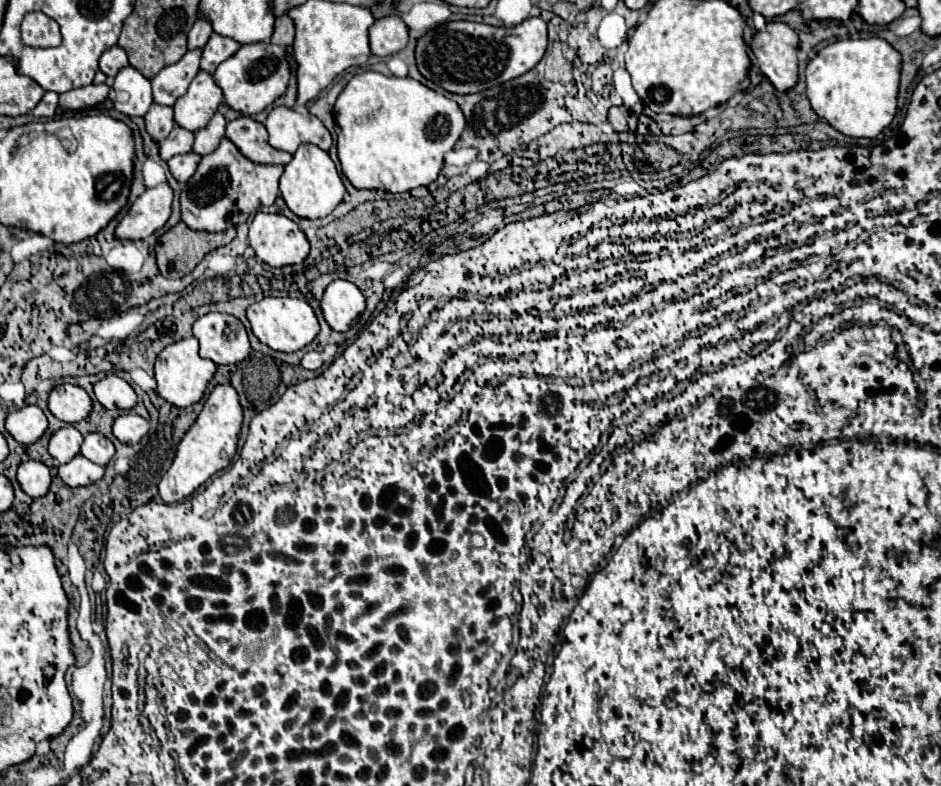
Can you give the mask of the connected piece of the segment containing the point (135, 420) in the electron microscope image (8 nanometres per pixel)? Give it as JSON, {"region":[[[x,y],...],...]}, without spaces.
{"region":[[[123,413],[113,421],[113,435],[127,445],[137,443],[143,435],[149,431],[149,421],[135,415],[135,413]]]}

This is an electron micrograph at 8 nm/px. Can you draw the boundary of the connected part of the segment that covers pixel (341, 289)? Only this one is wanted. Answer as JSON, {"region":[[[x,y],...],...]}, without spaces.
{"region":[[[337,279],[327,285],[321,299],[321,311],[331,329],[347,331],[351,321],[365,311],[365,297],[353,283]]]}

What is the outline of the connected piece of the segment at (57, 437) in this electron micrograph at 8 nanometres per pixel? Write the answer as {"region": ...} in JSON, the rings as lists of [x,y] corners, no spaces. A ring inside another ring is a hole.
{"region":[[[73,425],[57,429],[49,439],[49,455],[59,463],[69,463],[75,455],[79,455],[81,437],[83,435]]]}

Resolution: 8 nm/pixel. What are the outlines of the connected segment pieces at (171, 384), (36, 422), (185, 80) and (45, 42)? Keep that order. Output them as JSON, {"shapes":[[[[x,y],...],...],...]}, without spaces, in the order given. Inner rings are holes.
{"shapes":[[[[187,337],[187,339],[181,339],[173,345],[167,345],[159,355],[157,355],[157,361],[155,361],[155,381],[157,381],[157,393],[169,401],[171,405],[175,407],[189,407],[193,403],[197,403],[205,389],[207,389],[207,383],[211,381],[213,373],[215,373],[215,363],[209,361],[209,359],[203,359],[199,355],[199,343],[195,337]]],[[[25,405],[7,415],[5,429],[17,443],[35,443],[47,429],[47,417],[37,405]]],[[[201,49],[187,51],[181,61],[161,69],[153,79],[153,99],[161,105],[173,105],[189,87],[199,71]]],[[[27,13],[21,25],[25,47],[57,47],[61,43],[59,25],[43,13]]]]}

